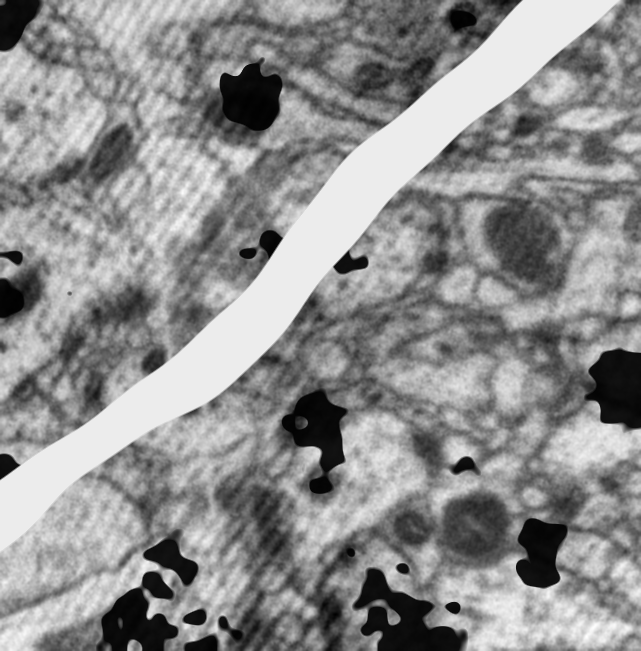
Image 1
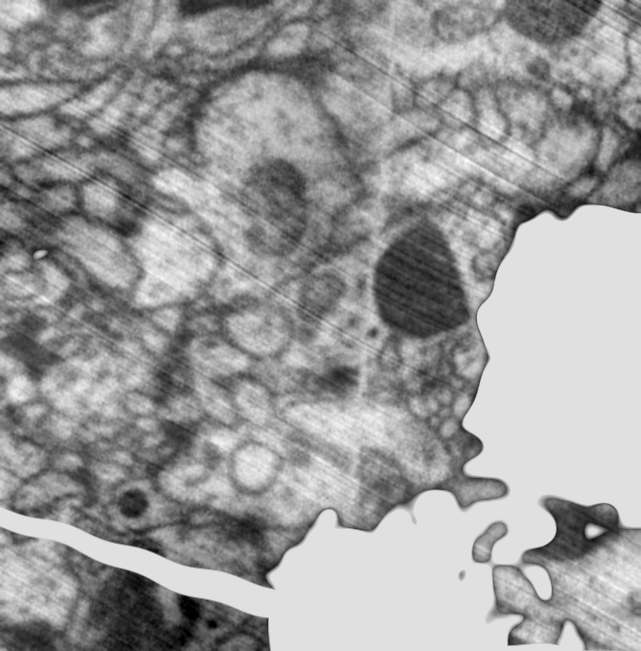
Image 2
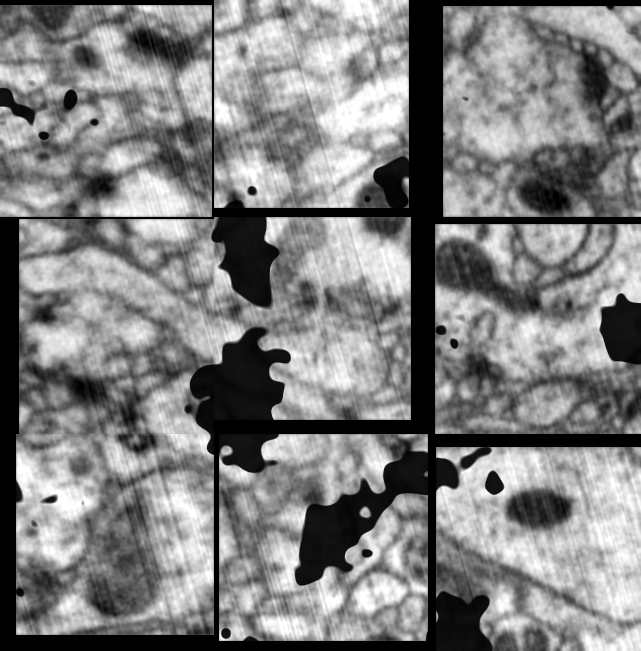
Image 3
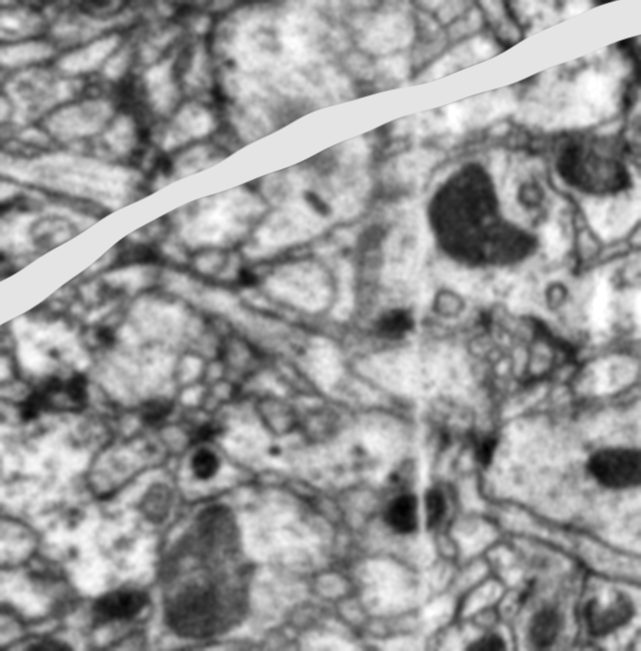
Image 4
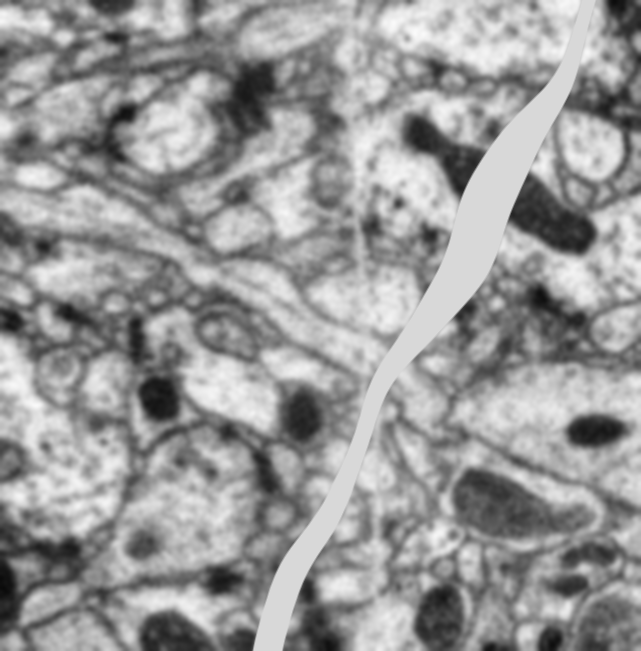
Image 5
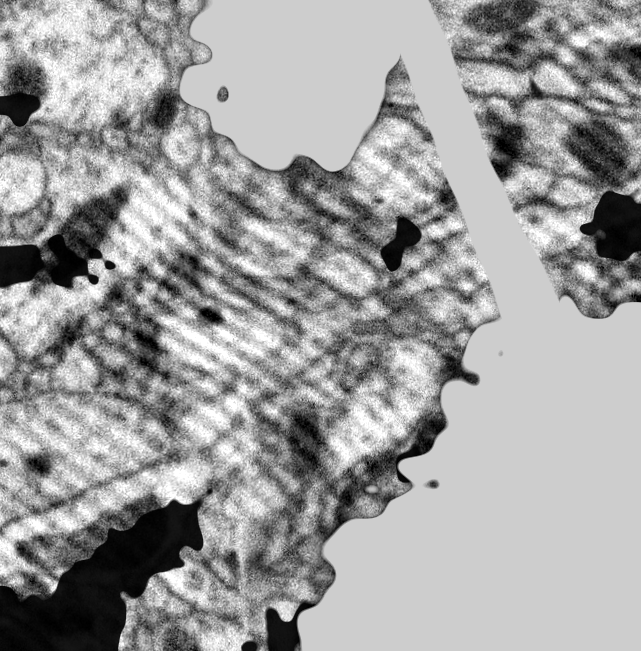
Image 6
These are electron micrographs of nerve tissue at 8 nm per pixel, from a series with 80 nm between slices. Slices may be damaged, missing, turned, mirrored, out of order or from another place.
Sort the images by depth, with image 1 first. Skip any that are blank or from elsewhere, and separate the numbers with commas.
1, 6, 5, 3, 4, 2

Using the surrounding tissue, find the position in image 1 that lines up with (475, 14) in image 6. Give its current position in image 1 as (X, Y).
(372, 71)

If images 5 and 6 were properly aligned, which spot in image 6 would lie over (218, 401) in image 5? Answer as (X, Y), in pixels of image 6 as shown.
(378, 433)

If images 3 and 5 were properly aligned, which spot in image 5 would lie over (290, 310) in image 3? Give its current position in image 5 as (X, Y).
(328, 251)

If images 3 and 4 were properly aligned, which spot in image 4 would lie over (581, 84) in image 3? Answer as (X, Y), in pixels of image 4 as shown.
(626, 61)

